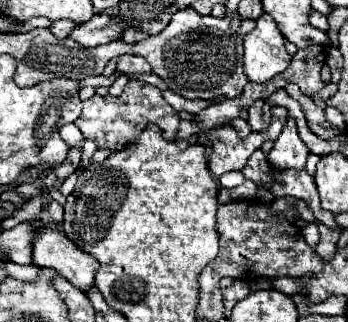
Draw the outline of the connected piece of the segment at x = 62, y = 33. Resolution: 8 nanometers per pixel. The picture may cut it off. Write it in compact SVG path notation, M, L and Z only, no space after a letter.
M55 21L53 27L51 27L51 33L57 37L57 39L65 39L71 35L71 31L75 29L75 23L73 21Z

